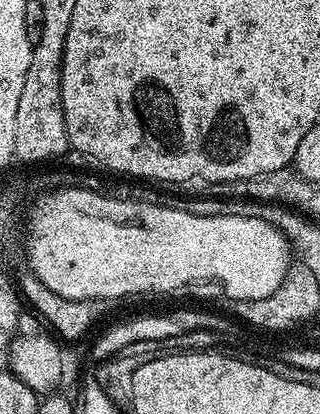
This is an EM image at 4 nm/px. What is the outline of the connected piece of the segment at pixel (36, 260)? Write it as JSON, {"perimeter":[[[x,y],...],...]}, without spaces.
{"perimeter":[[[58,186],[38,196],[35,200],[37,209],[33,212],[33,221],[30,222],[29,232],[25,236],[25,252],[29,255],[27,268],[37,276],[38,281],[54,291],[58,296],[73,300],[102,300],[110,302],[120,296],[137,296],[140,292],[173,292],[184,284],[193,284],[196,280],[218,280],[223,291],[229,295],[230,301],[257,300],[273,296],[282,287],[285,276],[291,265],[291,249],[285,235],[275,226],[263,222],[259,218],[235,218],[234,216],[212,216],[199,218],[199,214],[187,214],[187,210],[168,208],[166,204],[159,204],[152,200],[135,200],[126,198],[120,200],[117,196],[104,196],[104,191],[92,192],[90,189]]]}

